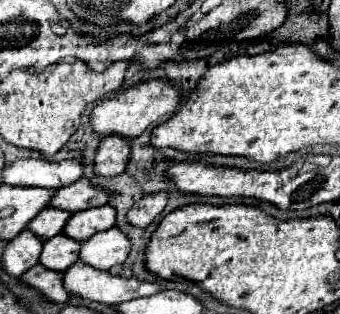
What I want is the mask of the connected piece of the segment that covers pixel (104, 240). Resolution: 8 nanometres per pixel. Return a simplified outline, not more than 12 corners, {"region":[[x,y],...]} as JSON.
{"region":[[117,228],[81,242],[79,262],[97,270],[121,266],[129,240]]}

